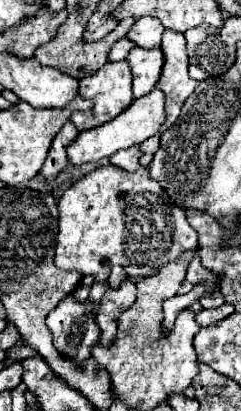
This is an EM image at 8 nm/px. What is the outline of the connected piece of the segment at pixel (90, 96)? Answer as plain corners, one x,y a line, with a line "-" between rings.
120,61
120,63
106,63
100,71
96,71
90,77
80,79
80,97
92,101
92,109
90,111
78,111
72,113
70,121
76,125
78,131
84,129
92,129
92,125
102,125
110,119
114,119
118,113
122,113
130,103
132,103
132,75
130,75
130,67
128,61

